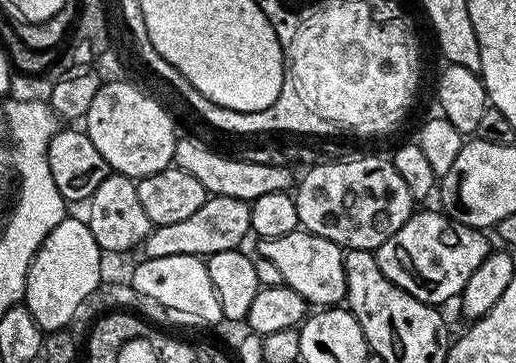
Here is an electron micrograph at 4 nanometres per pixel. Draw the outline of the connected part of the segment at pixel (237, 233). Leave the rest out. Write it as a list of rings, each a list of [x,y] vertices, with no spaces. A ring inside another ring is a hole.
[[[209,195],[204,205],[191,217],[175,221],[175,225],[154,226],[143,244],[144,258],[179,257],[196,255],[208,257],[224,251],[235,251],[242,246],[241,242],[251,235],[251,213],[249,203],[235,197]]]

